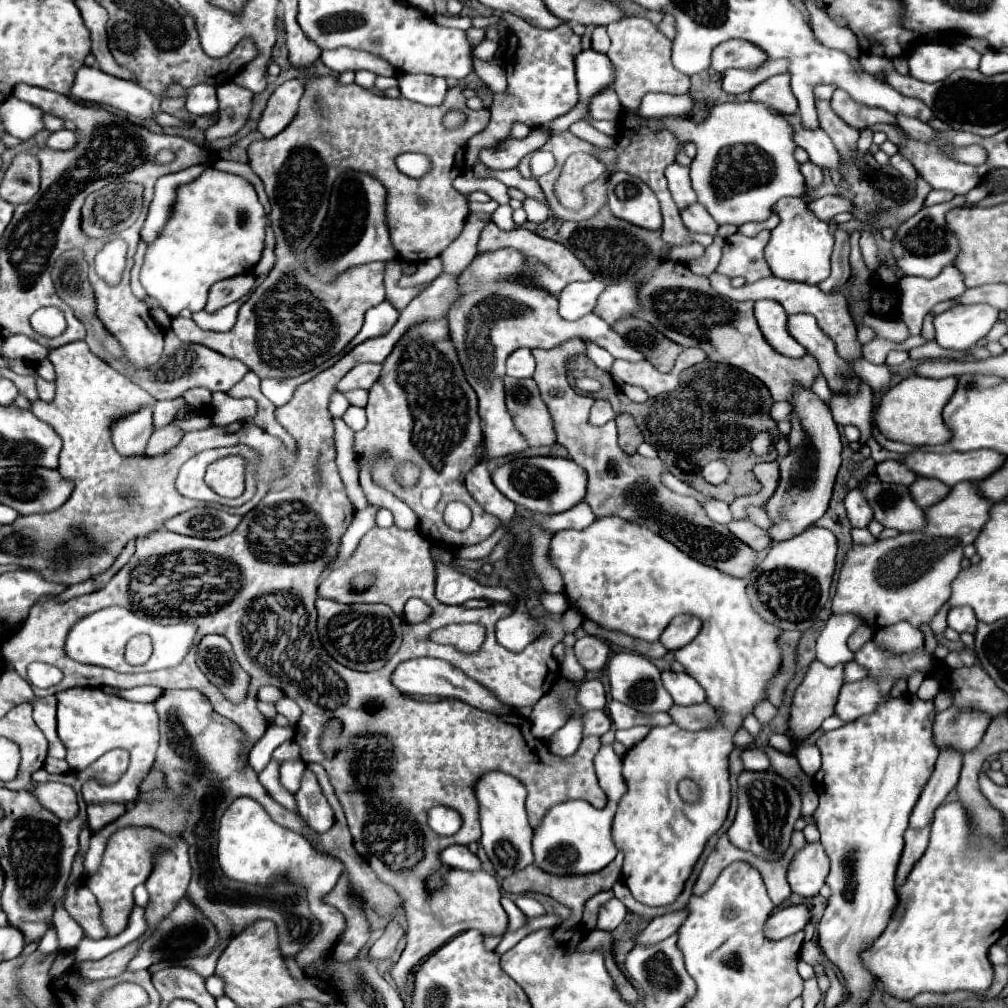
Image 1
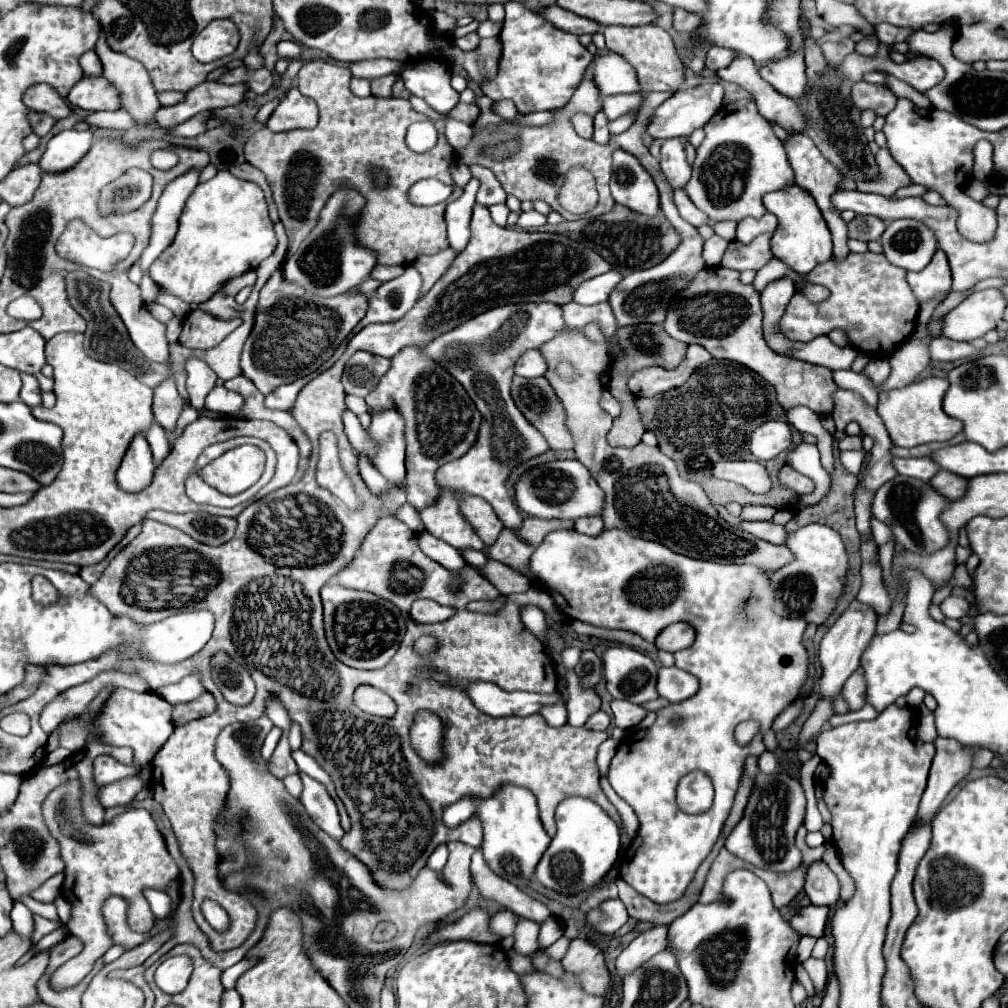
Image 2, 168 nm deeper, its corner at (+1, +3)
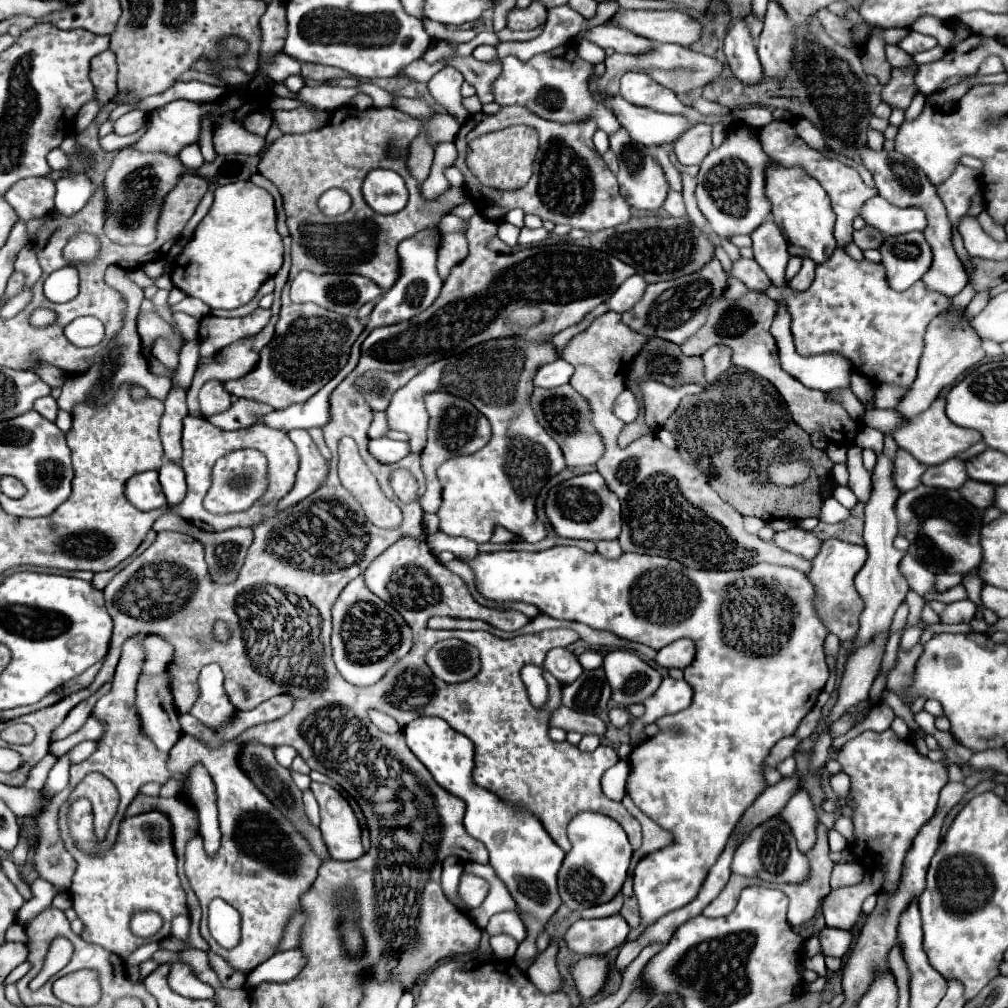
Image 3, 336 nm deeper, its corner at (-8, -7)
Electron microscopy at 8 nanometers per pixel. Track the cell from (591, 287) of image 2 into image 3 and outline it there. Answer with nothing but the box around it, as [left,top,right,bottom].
[606,275,646,313]

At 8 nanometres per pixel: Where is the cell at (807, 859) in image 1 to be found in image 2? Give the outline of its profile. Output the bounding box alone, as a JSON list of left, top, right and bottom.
[805,861,841,907]

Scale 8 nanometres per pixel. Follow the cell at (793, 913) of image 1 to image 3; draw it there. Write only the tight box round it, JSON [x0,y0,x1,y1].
[818,927,852,957]

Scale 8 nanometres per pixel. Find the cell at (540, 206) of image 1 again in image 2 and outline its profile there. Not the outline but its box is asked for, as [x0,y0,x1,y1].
[517,211,547,229]

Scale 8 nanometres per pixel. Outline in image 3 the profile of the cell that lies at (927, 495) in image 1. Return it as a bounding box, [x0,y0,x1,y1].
[958,481,994,511]

